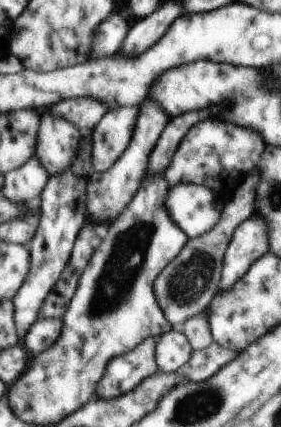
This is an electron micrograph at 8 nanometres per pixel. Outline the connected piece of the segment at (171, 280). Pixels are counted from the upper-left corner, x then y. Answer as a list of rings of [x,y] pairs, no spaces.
[[[260,169],[252,170],[232,195],[225,198],[223,217],[215,228],[203,236],[188,241],[188,249],[184,249],[184,253],[180,253],[180,257],[176,256],[176,261],[172,260],[172,265],[167,265],[168,269],[160,273],[160,281],[156,281],[155,296],[160,297],[160,306],[172,327],[180,328],[191,317],[202,315],[217,295],[222,279],[224,253],[227,253],[228,245],[239,225],[256,213],[258,181],[260,181]]]

